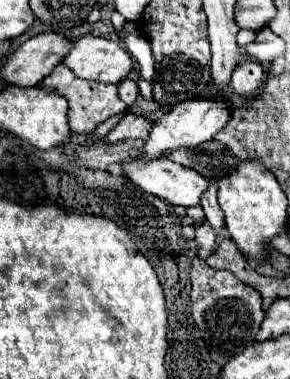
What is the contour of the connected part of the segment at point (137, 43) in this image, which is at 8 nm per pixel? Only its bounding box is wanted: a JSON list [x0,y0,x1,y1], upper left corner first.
[123,22,153,82]

